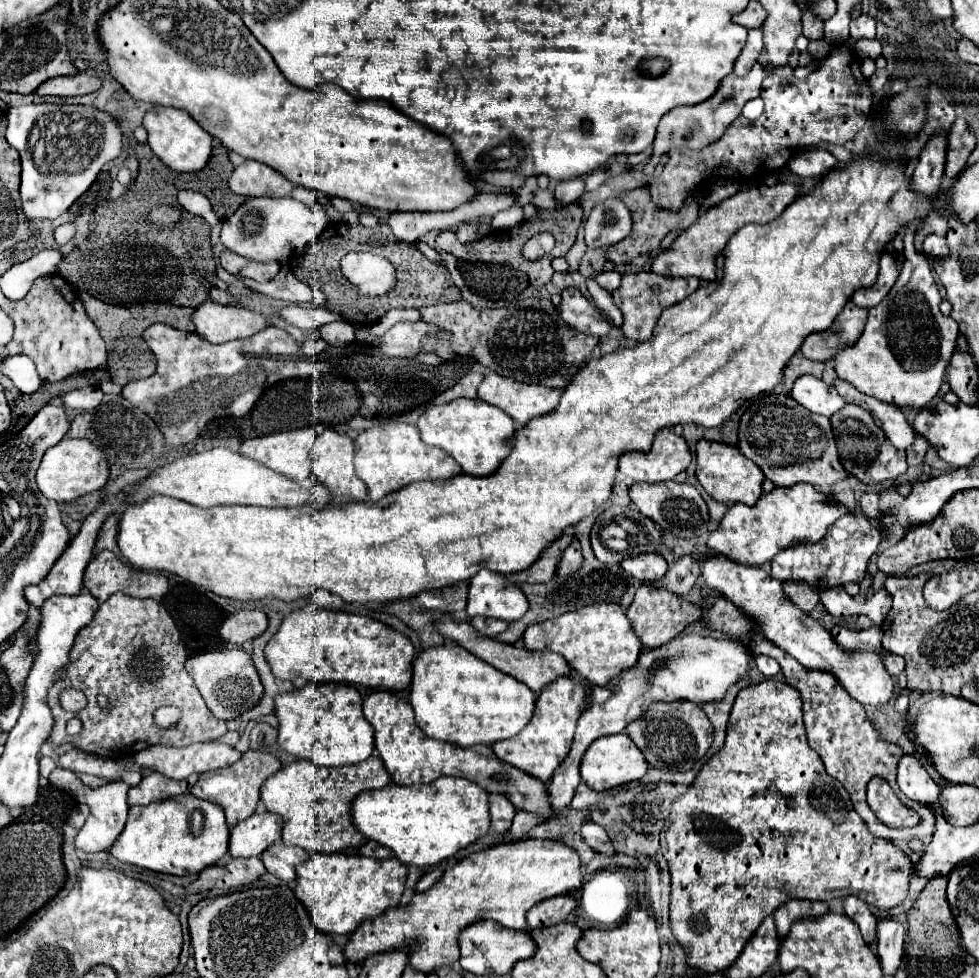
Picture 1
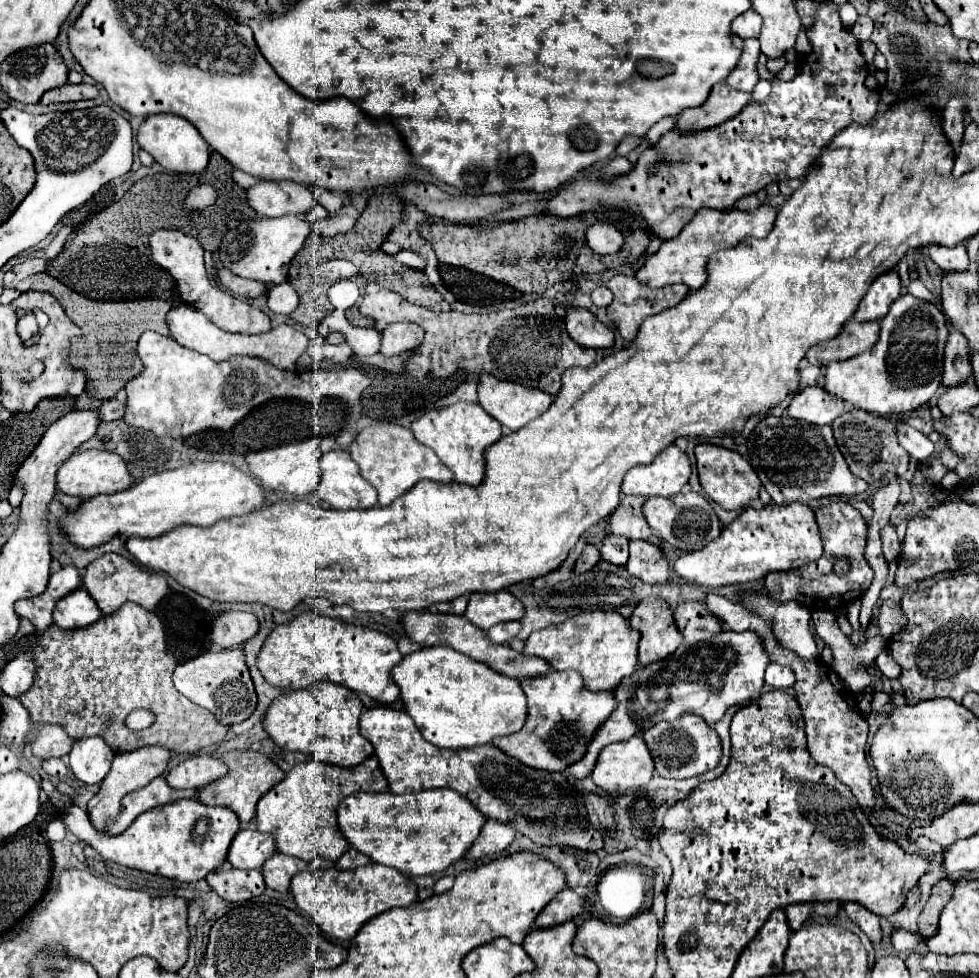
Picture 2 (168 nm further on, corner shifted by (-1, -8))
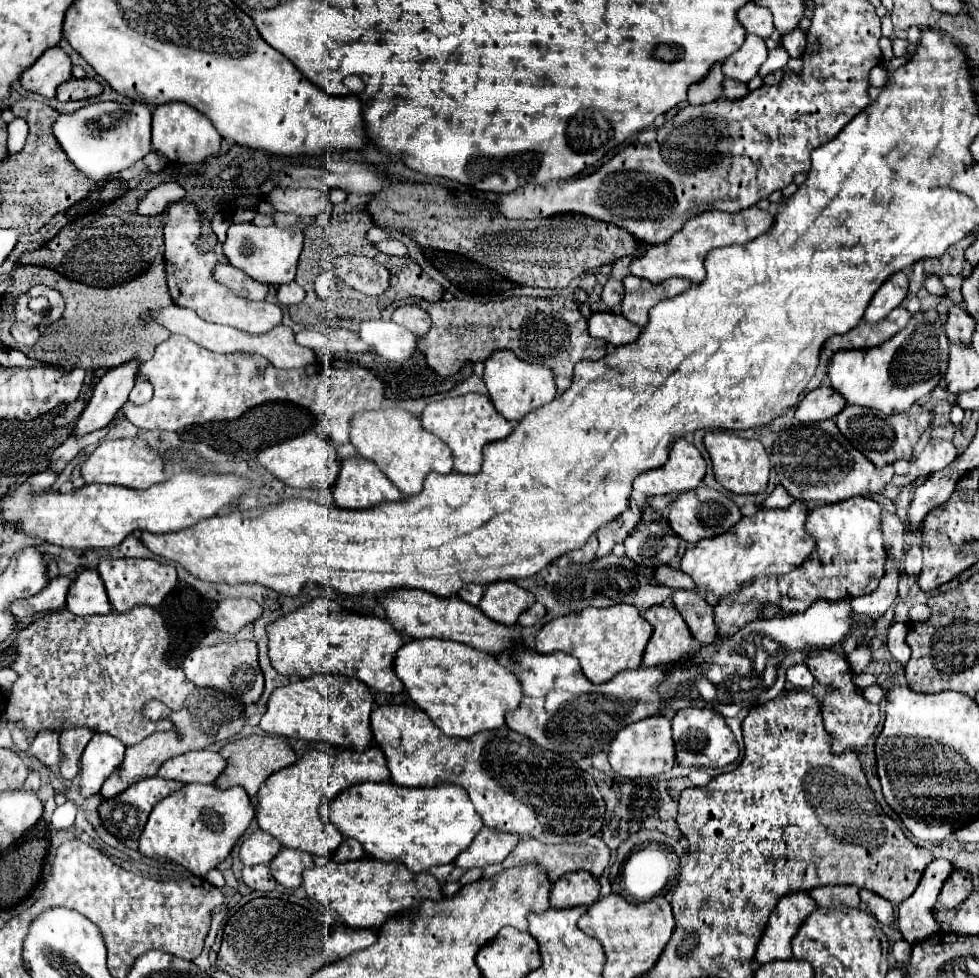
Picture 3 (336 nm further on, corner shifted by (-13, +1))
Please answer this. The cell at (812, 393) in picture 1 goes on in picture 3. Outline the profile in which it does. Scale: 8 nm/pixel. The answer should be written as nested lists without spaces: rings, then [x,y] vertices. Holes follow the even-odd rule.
[[[820,385],[798,403],[796,419],[804,423],[832,419],[844,407],[846,407],[846,399],[836,389],[832,389],[830,385]]]

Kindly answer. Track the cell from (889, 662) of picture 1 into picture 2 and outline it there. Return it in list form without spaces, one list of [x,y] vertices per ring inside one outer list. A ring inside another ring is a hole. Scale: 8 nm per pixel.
[[[884,648],[884,650],[878,654],[876,666],[878,666],[878,670],[882,672],[882,676],[886,676],[886,678],[890,678],[890,680],[900,676],[900,666],[894,662],[892,654],[888,654],[888,648]]]

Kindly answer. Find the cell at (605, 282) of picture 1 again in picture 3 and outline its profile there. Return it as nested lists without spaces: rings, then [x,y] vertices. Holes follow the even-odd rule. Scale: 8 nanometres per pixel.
[[[608,279],[608,283],[604,285],[602,289],[602,301],[610,307],[618,305],[622,301],[622,295],[624,295],[624,285],[620,281],[614,281],[614,279]]]

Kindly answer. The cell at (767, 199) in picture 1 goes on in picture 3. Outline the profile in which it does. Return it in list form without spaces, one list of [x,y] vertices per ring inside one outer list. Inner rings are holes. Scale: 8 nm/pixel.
[[[748,207],[738,213],[726,213],[726,211],[704,211],[684,223],[684,227],[674,233],[668,241],[660,245],[648,247],[640,257],[636,257],[630,265],[632,275],[640,279],[648,279],[652,283],[666,281],[670,277],[686,277],[692,283],[700,283],[706,277],[704,271],[704,257],[722,245],[744,245],[752,239],[756,239],[760,233],[766,233],[774,223],[774,217],[760,209],[760,207]]]

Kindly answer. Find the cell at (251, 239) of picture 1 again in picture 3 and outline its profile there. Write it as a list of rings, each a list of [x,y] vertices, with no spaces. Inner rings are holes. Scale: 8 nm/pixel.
[[[232,223],[228,229],[228,237],[224,241],[224,253],[230,265],[242,269],[256,281],[268,285],[292,283],[298,267],[298,257],[302,253],[304,233],[298,227],[258,227],[254,223]]]

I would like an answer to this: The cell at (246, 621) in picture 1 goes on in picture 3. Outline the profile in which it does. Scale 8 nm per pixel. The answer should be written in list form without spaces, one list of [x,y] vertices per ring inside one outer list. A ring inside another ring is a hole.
[[[222,599],[212,611],[216,629],[224,633],[238,633],[242,627],[260,619],[262,607],[254,599]]]

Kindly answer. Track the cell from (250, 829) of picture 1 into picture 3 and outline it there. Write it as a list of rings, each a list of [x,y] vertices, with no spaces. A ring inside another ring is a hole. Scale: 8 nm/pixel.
[[[258,829],[244,839],[244,843],[240,847],[240,859],[244,865],[258,865],[258,863],[268,865],[278,855],[280,849],[282,849],[282,845],[276,837]]]

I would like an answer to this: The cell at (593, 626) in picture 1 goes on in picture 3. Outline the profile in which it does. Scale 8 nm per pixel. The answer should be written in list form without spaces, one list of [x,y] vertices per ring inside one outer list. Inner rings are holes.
[[[619,603],[606,608],[586,607],[580,613],[570,613],[546,623],[536,637],[536,651],[542,655],[556,651],[574,655],[592,683],[606,683],[620,671],[640,669],[650,637],[652,625],[632,605]]]

